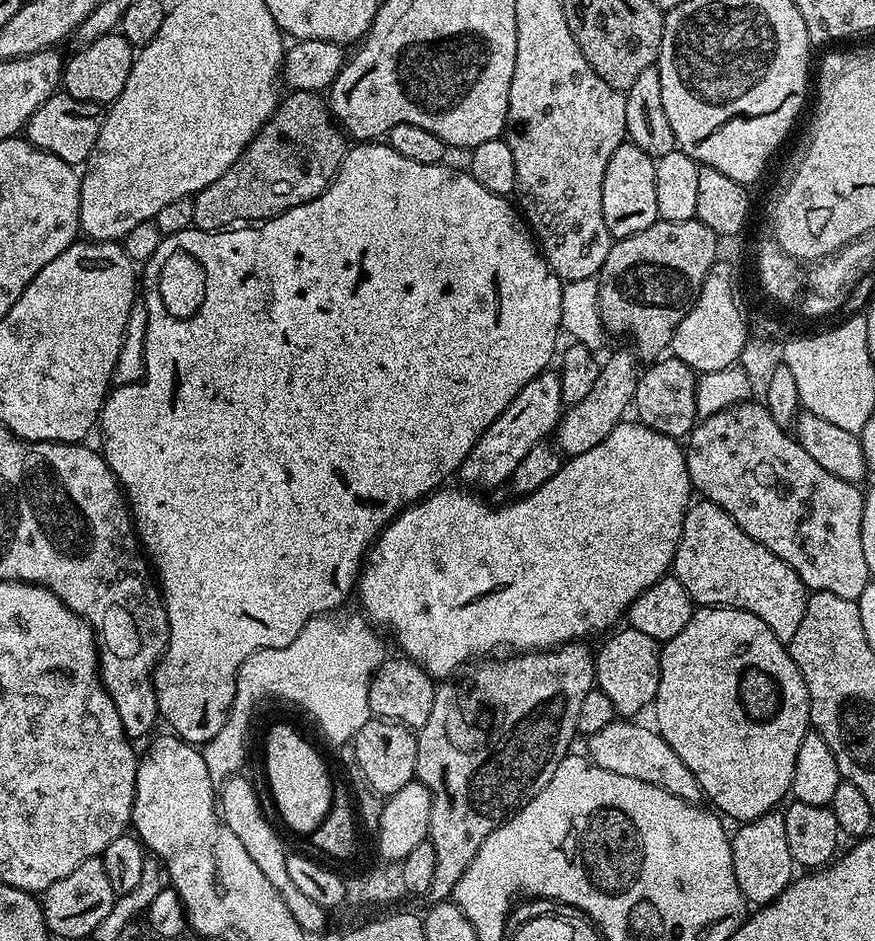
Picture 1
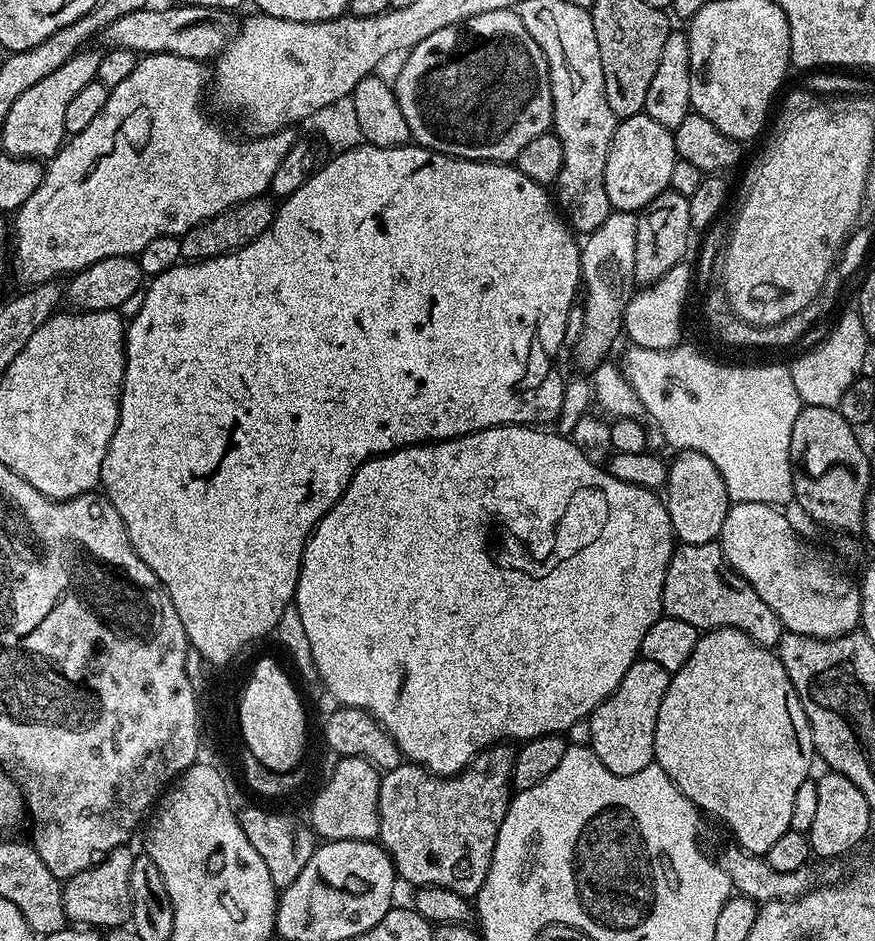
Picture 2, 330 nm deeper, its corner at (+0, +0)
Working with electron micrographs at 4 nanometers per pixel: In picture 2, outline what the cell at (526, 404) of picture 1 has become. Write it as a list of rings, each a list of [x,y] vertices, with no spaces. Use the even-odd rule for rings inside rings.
[[[613,211],[598,226],[598,230],[587,233],[586,239],[580,244],[580,279],[582,281],[582,305],[585,310],[585,326],[581,337],[574,345],[576,364],[580,368],[595,370],[609,359],[608,351],[612,348],[612,340],[621,339],[624,331],[624,315],[626,306],[632,301],[634,289],[637,287],[634,274],[634,249],[638,247],[638,216],[635,212]]]

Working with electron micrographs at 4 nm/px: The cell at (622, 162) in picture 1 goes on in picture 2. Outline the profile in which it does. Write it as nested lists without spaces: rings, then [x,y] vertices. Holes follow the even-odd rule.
[[[644,111],[617,123],[610,154],[606,154],[606,198],[615,211],[639,213],[658,194],[669,191],[670,174],[678,159],[672,134],[673,129],[654,122]]]

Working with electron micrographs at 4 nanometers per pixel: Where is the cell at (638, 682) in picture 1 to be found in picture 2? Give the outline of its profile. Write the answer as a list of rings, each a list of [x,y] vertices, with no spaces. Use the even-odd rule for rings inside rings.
[[[637,658],[630,670],[626,670],[622,682],[618,682],[614,694],[602,701],[588,717],[590,747],[610,774],[633,776],[654,763],[654,726],[658,726],[658,706],[662,706],[662,698],[666,698],[669,679],[670,674],[662,670],[658,662]]]

